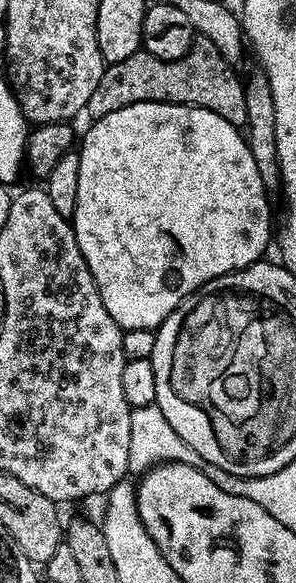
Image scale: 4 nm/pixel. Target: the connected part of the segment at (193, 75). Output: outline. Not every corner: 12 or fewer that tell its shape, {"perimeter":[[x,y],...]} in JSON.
{"perimeter":[[208,38],[178,60],[105,65],[93,119],[143,102],[201,106],[247,124],[237,67]]}

